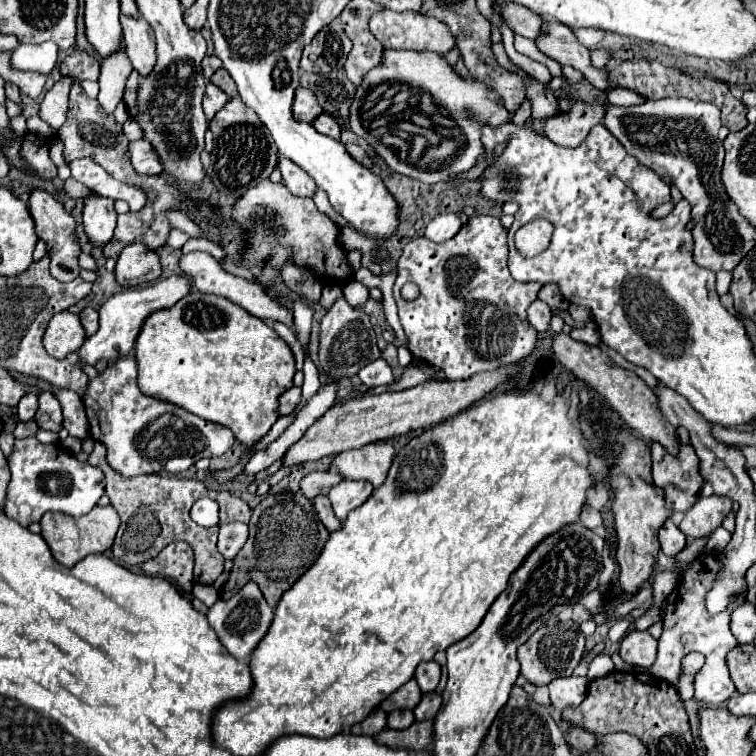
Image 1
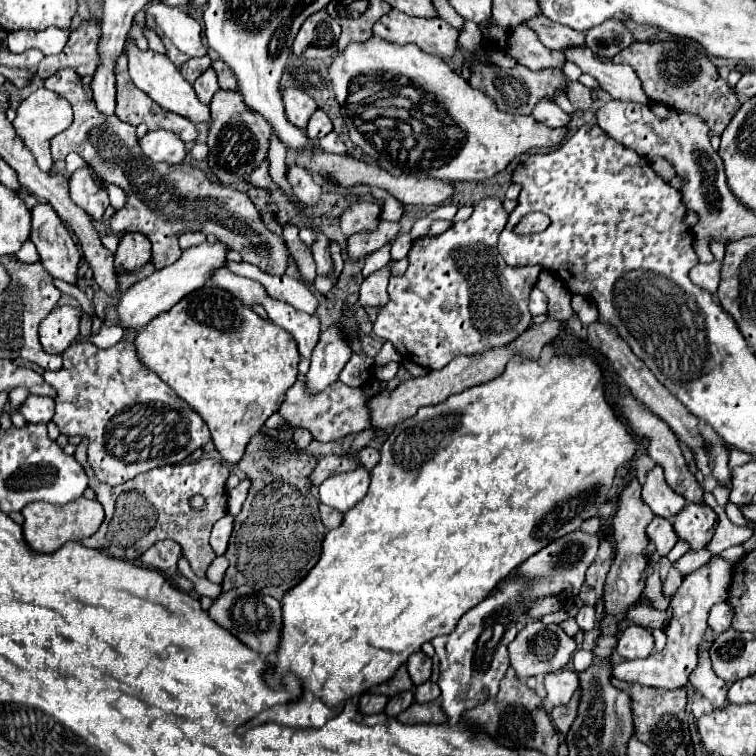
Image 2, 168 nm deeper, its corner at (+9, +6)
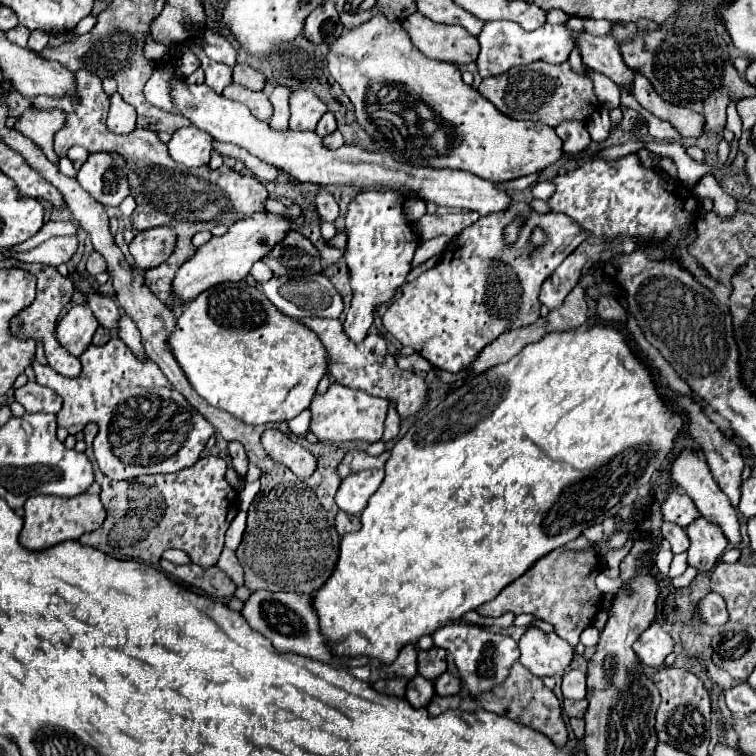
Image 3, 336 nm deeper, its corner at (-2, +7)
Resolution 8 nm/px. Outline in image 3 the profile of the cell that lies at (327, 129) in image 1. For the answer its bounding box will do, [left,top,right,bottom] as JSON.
[316,112,336,138]

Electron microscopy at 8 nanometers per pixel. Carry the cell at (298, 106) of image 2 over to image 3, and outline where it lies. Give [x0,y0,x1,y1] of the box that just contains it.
[290,90,326,130]

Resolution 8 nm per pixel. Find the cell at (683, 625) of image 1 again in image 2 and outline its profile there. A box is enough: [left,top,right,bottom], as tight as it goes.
[689,639,727,707]

